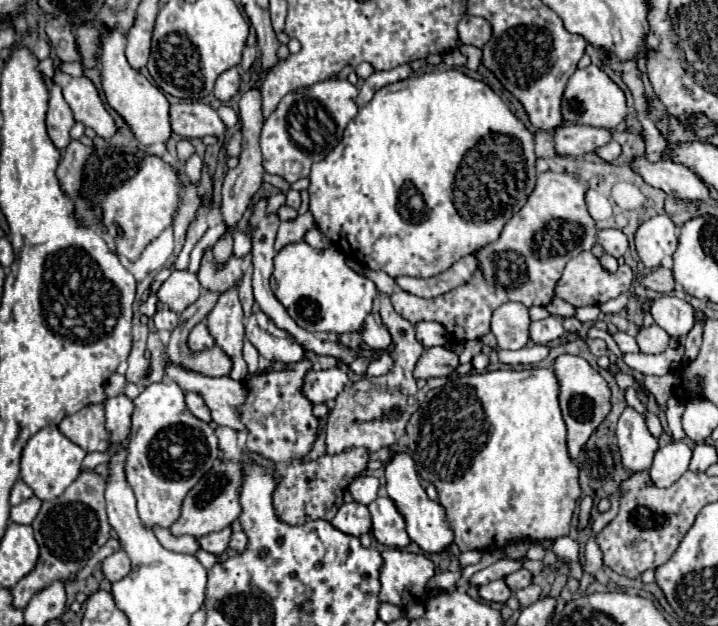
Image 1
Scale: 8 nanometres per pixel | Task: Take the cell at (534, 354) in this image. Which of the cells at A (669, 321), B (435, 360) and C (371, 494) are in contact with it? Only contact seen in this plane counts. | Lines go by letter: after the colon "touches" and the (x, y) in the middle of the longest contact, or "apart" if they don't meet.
A: apart
B: apart
C: apart

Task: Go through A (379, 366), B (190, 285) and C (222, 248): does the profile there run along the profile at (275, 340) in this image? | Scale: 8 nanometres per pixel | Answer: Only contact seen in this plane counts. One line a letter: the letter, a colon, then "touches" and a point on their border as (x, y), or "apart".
A: apart
B: apart
C: apart

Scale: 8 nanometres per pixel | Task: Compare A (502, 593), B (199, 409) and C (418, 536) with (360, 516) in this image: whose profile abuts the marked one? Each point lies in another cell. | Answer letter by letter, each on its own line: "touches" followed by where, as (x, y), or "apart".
A: apart
B: apart
C: apart

